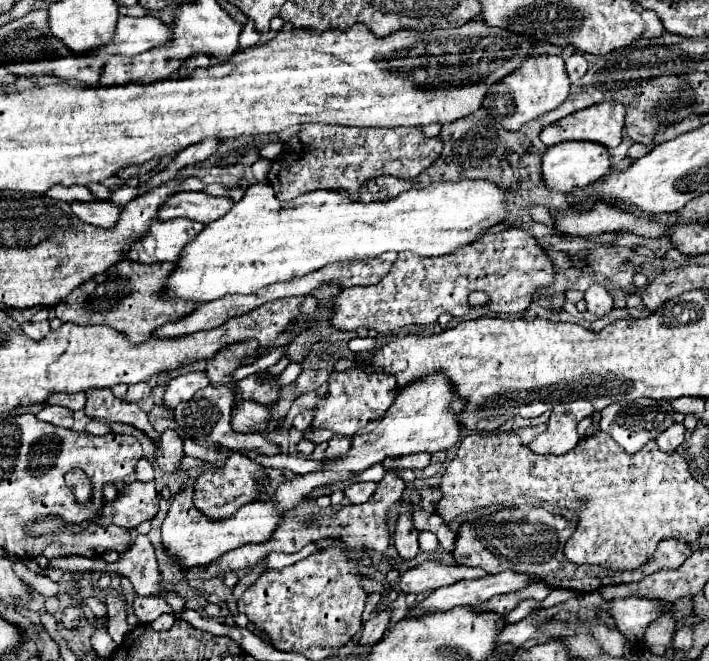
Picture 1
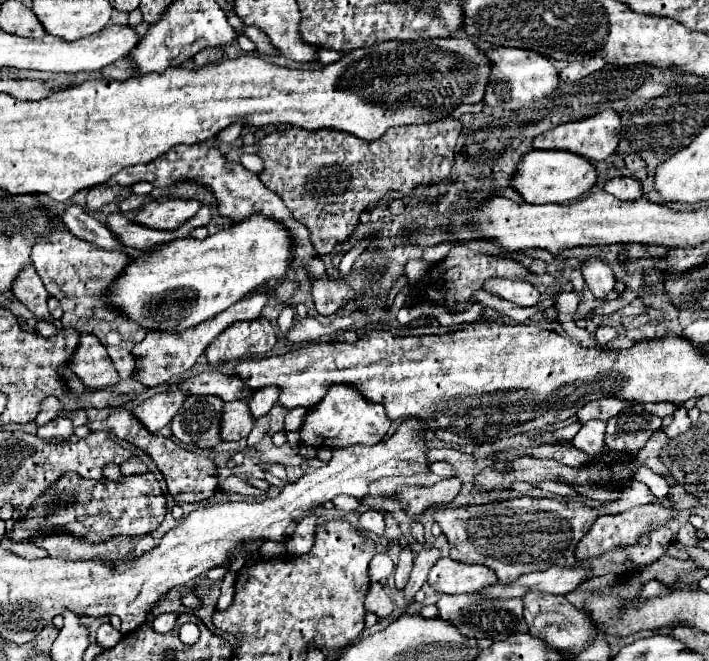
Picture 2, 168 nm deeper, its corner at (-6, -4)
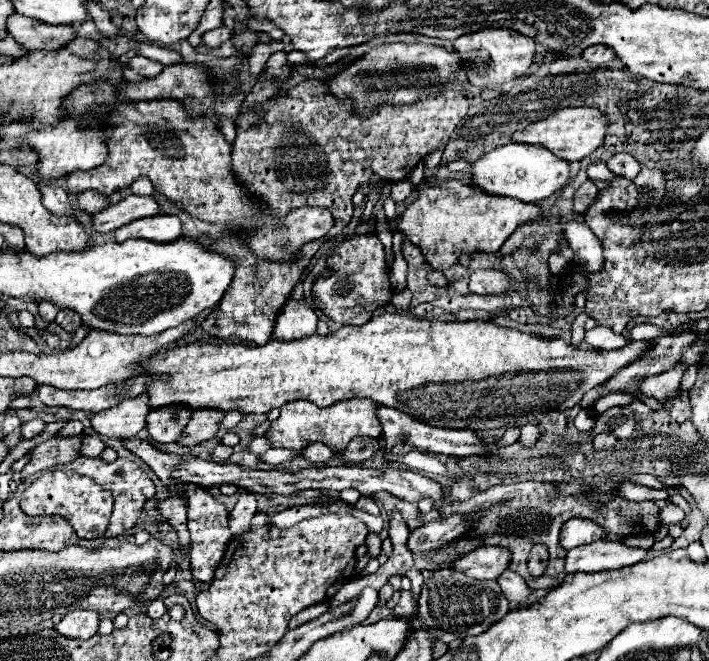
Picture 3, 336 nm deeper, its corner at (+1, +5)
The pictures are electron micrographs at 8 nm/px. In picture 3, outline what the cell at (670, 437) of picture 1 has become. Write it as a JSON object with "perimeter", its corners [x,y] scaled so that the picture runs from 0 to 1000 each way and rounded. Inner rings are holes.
{"perimeter":[[[955,551],[955,557],[949,557],[944,563],[935,563],[935,566],[927,566],[927,569],[913,569],[901,581],[901,587],[904,587],[907,596],[921,599],[929,608],[944,608],[952,599],[955,584],[961,581],[963,563],[966,563],[966,554],[963,551]]]}

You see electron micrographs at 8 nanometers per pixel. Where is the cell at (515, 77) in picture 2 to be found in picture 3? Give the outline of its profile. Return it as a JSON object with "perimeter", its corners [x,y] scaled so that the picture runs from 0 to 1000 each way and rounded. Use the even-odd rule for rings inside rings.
{"perimeter":[[[684,42],[678,48],[664,48],[642,57],[636,70],[650,85],[659,121],[676,133],[726,121],[740,112],[755,91],[755,64],[746,61],[746,54],[735,54],[735,48],[724,48],[721,42]]]}

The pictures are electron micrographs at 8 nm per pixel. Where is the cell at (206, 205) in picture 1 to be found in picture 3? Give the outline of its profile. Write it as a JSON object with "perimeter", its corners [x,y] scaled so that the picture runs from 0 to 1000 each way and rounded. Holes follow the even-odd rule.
{"perimeter":[[[185,293],[185,297],[173,300],[171,306],[154,309],[142,321],[131,324],[128,336],[140,354],[148,354],[148,351],[159,351],[159,348],[165,348],[188,333],[216,327],[216,324],[224,324],[224,312],[213,297]]]}

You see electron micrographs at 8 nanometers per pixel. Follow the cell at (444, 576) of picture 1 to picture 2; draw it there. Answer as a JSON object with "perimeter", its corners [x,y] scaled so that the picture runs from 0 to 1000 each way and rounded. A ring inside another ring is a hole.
{"perimeter":[[[635,843],[615,849],[604,867],[604,885],[618,897],[669,897],[688,885],[697,885],[702,876],[694,861],[683,855],[657,855],[638,849]]]}

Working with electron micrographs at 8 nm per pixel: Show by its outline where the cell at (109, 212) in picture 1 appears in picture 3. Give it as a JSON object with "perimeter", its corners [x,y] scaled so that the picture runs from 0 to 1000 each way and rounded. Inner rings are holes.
{"perimeter":[[[221,324],[207,327],[193,336],[182,336],[162,348],[162,363],[176,366],[182,360],[205,360],[216,366],[244,366],[258,357],[258,339],[252,339],[252,327]]]}

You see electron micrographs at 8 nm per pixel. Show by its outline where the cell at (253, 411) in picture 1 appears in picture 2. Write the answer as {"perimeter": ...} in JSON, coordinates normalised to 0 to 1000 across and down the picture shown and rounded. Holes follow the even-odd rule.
{"perimeter":[[[347,607],[316,610],[316,625],[313,625],[313,664],[316,667],[339,667],[350,661],[358,643],[361,643],[361,634],[355,631]]]}

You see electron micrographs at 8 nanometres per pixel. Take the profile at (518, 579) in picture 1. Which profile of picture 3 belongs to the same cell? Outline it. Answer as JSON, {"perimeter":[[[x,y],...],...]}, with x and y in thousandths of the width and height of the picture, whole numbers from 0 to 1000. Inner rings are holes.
{"perimeter":[[[876,817],[836,820],[803,832],[797,844],[800,865],[848,865],[865,859],[882,859],[910,847],[915,829],[890,829]]]}

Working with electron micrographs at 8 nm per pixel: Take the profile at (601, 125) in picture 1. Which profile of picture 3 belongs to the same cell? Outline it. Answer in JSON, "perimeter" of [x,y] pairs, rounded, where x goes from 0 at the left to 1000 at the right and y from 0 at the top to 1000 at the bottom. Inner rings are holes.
{"perimeter":[[[794,163],[794,166],[777,169],[766,182],[746,188],[740,197],[724,200],[721,212],[735,215],[735,218],[766,221],[774,230],[780,230],[783,236],[788,236],[791,242],[811,245],[811,242],[822,242],[825,236],[839,230],[850,218],[853,200],[856,200],[856,175],[842,169],[842,163]]]}

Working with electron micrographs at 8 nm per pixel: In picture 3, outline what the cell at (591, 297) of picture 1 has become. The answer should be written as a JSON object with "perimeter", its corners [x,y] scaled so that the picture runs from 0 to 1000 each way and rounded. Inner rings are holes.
{"perimeter":[[[800,336],[797,360],[808,375],[811,393],[819,396],[831,411],[842,411],[850,402],[850,375],[834,345],[822,336]]]}

